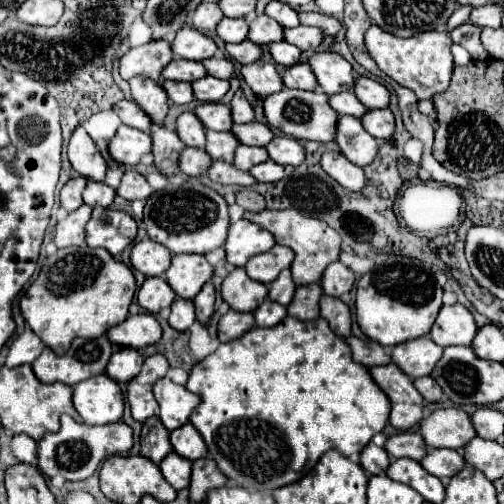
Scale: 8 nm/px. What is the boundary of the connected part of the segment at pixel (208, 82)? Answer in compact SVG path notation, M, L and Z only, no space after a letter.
M203 77L191 83L193 85L193 93L199 101L221 101L223 95L229 91L229 81L217 79L217 77Z

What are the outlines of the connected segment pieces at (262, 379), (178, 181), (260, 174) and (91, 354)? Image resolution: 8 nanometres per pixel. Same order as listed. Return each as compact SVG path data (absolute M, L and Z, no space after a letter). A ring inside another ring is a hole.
M285 317L275 327L267 327L267 329L253 327L243 337L227 341L227 343L221 343L209 357L205 357L203 361L199 361L193 367L193 371L191 371L189 381L187 381L185 387L201 397L201 405L193 411L191 423L197 427L197 431L205 439L205 443L209 447L209 455L217 461L221 473L225 473L229 479L237 481L239 487L255 489L255 491L265 491L265 493L269 493L269 491L273 491L277 487L289 485L293 481L299 481L309 469L313 469L313 465L317 465L319 457L325 451L329 451L329 449L337 449L345 457L361 453L361 449L373 439L373 435L377 435L379 431L383 431L383 427L387 425L387 419L389 419L389 409L391 409L389 397L385 397L385 393L381 393L381 389L377 389L377 383L373 381L369 369L365 365L357 365L351 359L351 349L347 345L347 341L341 339L341 337L337 337L329 329L329 325L327 325L325 319L317 319L313 323L305 323L305 321L299 321L295 317Z
M175 175L169 185L161 191L155 191L147 203L145 203L145 229L149 237L165 247L169 247L171 253L209 253L217 247L221 247L227 239L229 233L229 207L225 199L211 187L207 187L199 177L189 177L189 175Z
M265 161L265 163L261 163L261 165L255 165L249 173L251 173L257 181L269 181L269 183L273 183L273 181L279 181L279 179L289 177L291 171L293 171L291 165L279 165L279 163L275 163L275 161Z
M97 337L97 339L75 339L71 349L65 355L55 355L49 347L43 349L43 353L33 361L33 373L41 383L67 383L67 385L77 385L83 379L89 379L93 375L105 373L105 367L109 363L109 357L113 353L113 345L109 343L107 337Z

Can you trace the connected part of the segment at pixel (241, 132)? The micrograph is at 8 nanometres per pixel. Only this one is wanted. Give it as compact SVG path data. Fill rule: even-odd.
M251 121L251 123L245 123L245 125L233 125L231 131L235 133L235 137L243 145L259 145L259 147L265 147L273 139L271 127L265 125L265 123L259 123L259 121Z

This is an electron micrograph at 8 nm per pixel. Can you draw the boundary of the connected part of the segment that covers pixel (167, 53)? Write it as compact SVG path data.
M167 39L149 41L141 47L133 47L121 57L121 77L131 79L135 75L147 75L159 81L163 67L173 59L171 43Z

